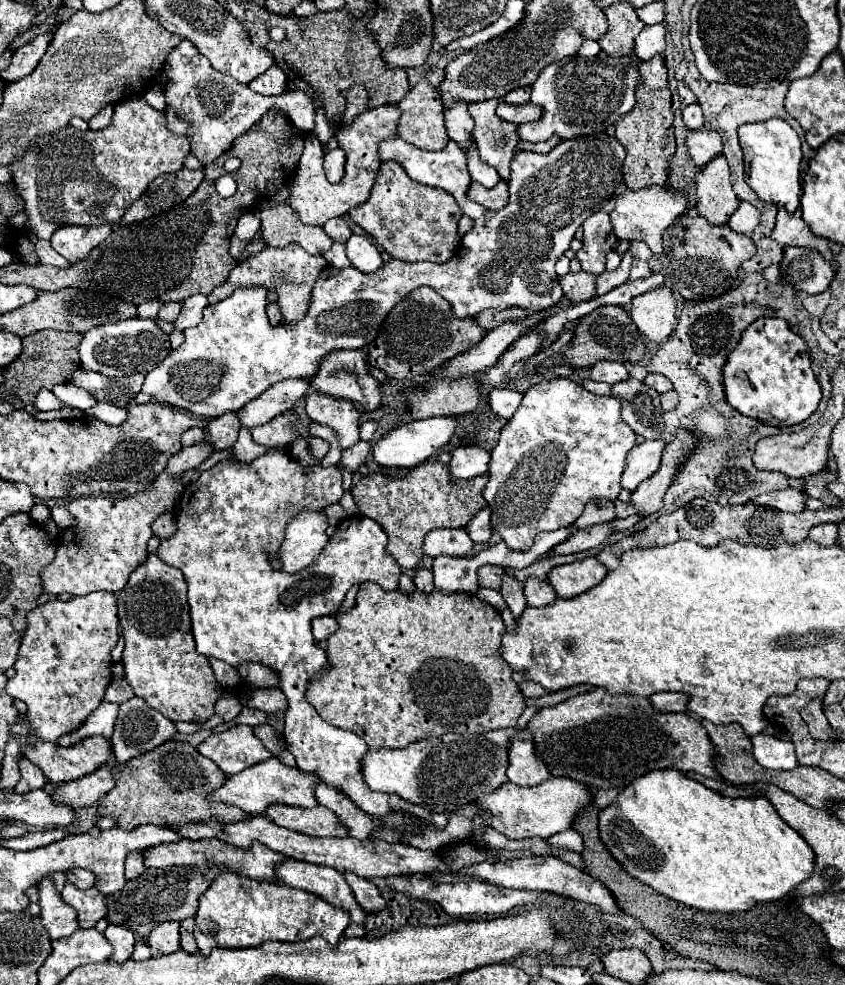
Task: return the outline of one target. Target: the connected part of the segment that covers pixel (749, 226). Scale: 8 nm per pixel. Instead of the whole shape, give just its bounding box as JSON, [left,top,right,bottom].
[728,201,760,235]

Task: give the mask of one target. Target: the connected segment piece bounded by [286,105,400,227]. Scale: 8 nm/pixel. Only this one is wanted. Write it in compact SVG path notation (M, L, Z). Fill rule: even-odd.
M380 105L376 109L368 109L366 113L362 113L350 127L342 125L338 129L336 139L346 153L346 175L342 177L342 181L338 185L332 185L324 175L320 141L316 139L314 133L308 137L302 159L298 163L298 173L292 179L290 195L286 199L286 205L288 207L292 205L292 211L304 225L320 225L322 227L326 221L330 221L334 217L342 217L350 209L366 203L366 199L370 197L378 167L380 167L378 141L396 135L398 119L400 119L400 111L396 105Z

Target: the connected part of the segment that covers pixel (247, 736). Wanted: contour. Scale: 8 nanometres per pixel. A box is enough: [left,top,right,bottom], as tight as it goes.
[198,725,272,775]

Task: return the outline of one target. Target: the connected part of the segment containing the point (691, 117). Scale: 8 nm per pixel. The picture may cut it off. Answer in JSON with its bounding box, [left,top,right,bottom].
[682,103,704,129]

